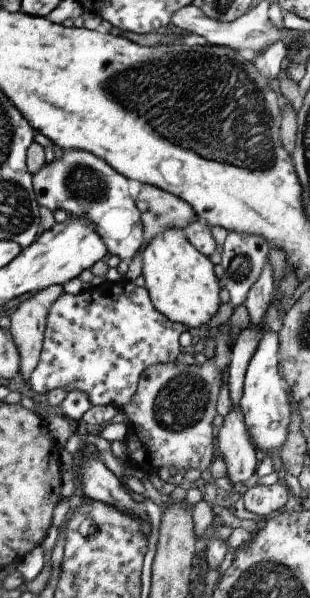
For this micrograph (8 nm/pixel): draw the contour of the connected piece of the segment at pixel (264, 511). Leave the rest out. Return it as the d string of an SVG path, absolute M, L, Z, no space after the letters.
M281 482L268 486L253 485L242 495L244 508L253 514L259 514L262 518L288 507L291 500L289 490Z

